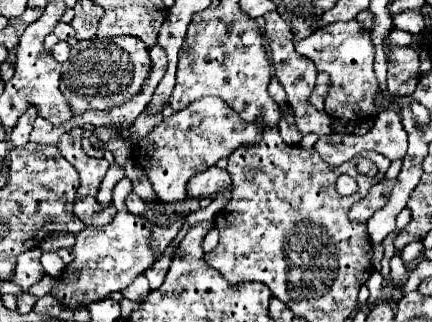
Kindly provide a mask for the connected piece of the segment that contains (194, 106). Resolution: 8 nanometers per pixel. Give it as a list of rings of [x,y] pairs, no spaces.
[[[215,96],[203,97],[191,102],[185,110],[163,118],[161,124],[155,126],[145,138],[133,142],[129,130],[119,128],[115,124],[97,126],[93,134],[101,142],[109,142],[113,138],[123,138],[133,146],[133,158],[147,172],[153,190],[163,204],[175,204],[185,200],[185,186],[189,178],[197,172],[203,172],[217,164],[221,158],[229,158],[233,150],[243,144],[257,144],[261,140],[261,128],[253,122],[243,122],[229,104]]]

